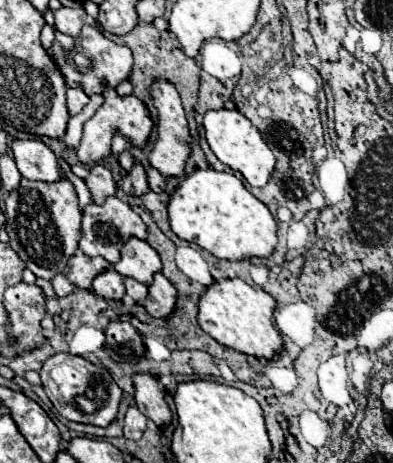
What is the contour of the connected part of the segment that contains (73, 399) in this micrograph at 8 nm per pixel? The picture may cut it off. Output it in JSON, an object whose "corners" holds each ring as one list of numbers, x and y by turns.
{"corners":[[56,353,44,361,40,377,48,399,62,417,68,417,68,421,108,427,116,417,122,391,108,371,104,371,104,367,96,367,78,355]]}

